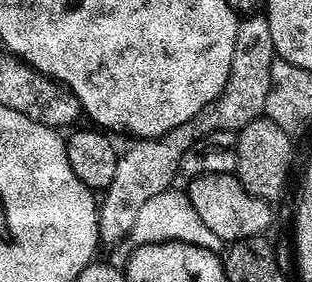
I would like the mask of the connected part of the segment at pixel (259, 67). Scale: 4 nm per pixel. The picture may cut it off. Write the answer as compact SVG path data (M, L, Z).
M267 16L243 18L238 27L238 35L234 39L234 59L230 59L230 75L226 79L226 87L210 102L194 119L174 127L157 137L146 137L133 140L132 146L128 150L123 150L118 159L118 168L114 170L114 180L110 182L110 187L103 190L102 200L98 205L98 241L101 246L116 245L121 240L127 238L130 227L134 227L134 218L137 217L139 209L143 207L154 195L162 195L162 191L173 188L177 184L176 177L180 173L182 155L198 143L206 135L214 131L239 131L246 127L246 123L256 120L261 116L266 107L266 95L270 91L270 69L271 63L277 58L274 39L270 39L270 23Z

